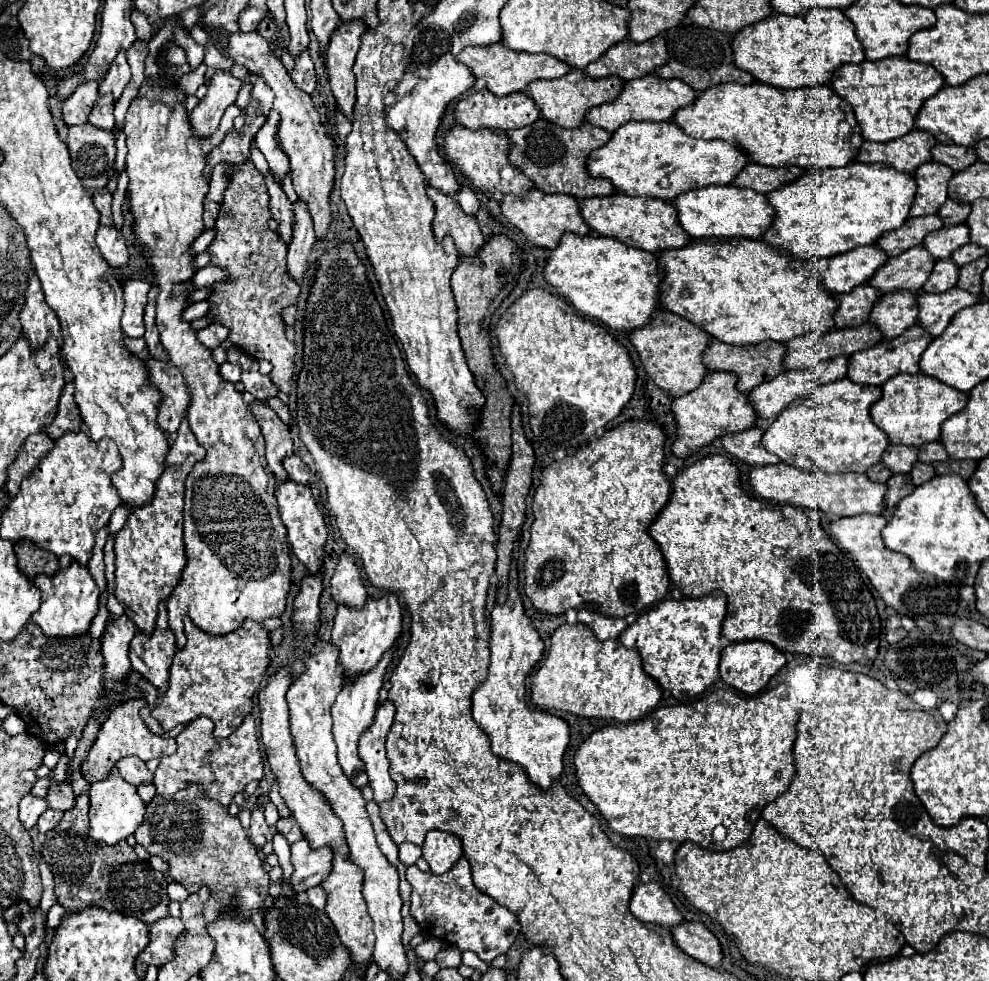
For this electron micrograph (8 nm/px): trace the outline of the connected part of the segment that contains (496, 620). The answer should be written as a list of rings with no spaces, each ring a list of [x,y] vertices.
[[[508,593],[506,603],[496,605],[490,613],[490,667],[486,681],[472,695],[472,717],[488,735],[496,757],[520,765],[534,785],[550,789],[564,769],[562,757],[570,743],[570,727],[552,713],[532,709],[526,701],[524,683],[540,661],[542,651],[544,643],[524,615],[520,593]]]

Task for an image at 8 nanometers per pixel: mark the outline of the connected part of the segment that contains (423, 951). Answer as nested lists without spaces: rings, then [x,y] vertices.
[[[428,939],[428,941],[420,943],[418,947],[414,947],[414,951],[416,951],[416,955],[418,955],[420,959],[428,961],[428,959],[432,959],[432,957],[440,951],[440,943],[442,943],[442,941],[438,941],[438,939]]]

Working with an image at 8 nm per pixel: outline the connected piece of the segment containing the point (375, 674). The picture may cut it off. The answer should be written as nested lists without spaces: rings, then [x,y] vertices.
[[[390,649],[372,671],[368,671],[362,677],[358,677],[356,681],[344,685],[342,691],[340,691],[340,695],[336,697],[336,703],[332,705],[332,719],[334,719],[332,733],[334,733],[334,741],[338,745],[338,761],[340,761],[342,771],[346,773],[346,777],[358,789],[364,787],[364,785],[368,785],[368,775],[364,771],[364,763],[358,757],[358,741],[360,741],[362,733],[368,731],[368,727],[372,727],[372,723],[374,723],[374,713],[376,713],[376,703],[378,703],[378,691],[382,687],[382,677],[384,677],[386,667],[388,667],[388,663],[392,659],[392,653],[394,653],[394,649]]]

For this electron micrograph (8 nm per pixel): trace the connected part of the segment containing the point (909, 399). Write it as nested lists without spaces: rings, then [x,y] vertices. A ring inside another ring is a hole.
[[[900,373],[882,385],[882,397],[870,407],[870,417],[888,435],[890,443],[920,447],[922,443],[936,441],[940,437],[940,425],[950,415],[962,411],[966,403],[966,393],[948,387],[934,377],[928,377],[924,373]]]

